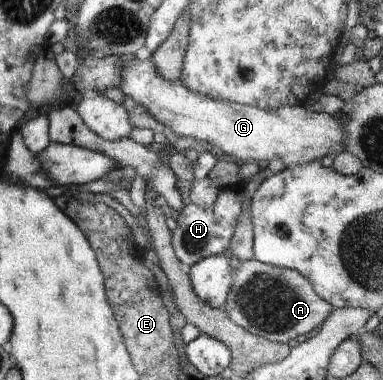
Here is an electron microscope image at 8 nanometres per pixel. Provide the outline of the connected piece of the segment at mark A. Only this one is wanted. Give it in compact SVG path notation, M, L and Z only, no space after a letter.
M254 258L235 264L225 310L228 317L248 333L285 344L320 328L333 308L318 296L311 281L298 270L274 267Z

